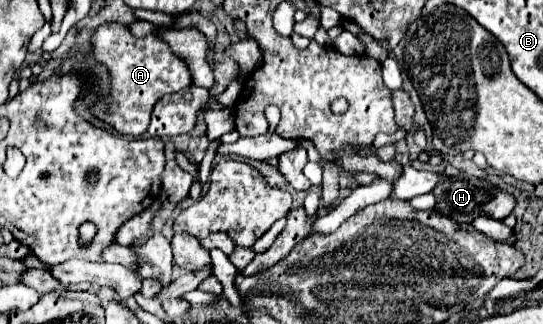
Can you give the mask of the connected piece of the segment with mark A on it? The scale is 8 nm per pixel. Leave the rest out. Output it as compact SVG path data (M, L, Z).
M115 22L101 24L91 36L91 54L95 60L107 66L111 76L111 90L105 100L95 98L89 102L89 110L101 122L107 122L117 132L127 136L141 136L147 130L153 106L165 94L181 92L191 80L191 72L183 58L179 58L171 46L157 34L135 38L127 26Z

